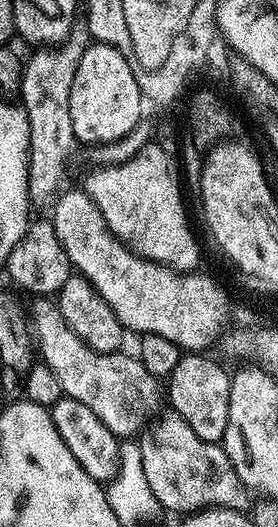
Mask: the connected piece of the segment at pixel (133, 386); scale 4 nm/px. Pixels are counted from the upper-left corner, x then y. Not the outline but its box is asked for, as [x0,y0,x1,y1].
[27,296,158,439]

